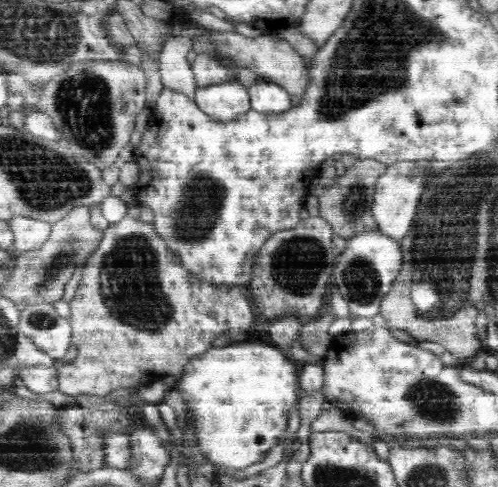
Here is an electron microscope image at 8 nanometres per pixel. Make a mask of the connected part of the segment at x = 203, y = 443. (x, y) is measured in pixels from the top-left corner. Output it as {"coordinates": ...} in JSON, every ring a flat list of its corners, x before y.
{"coordinates":[[245,340,209,348,188,362,175,388,183,394,185,406,191,410,197,447,209,464,220,466,222,470,224,467,244,470,264,460,270,449,279,443,280,436,286,432,291,410,299,404,298,370,290,358,274,344]]}

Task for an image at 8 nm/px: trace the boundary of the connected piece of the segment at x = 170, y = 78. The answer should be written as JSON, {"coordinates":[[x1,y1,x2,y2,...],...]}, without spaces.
{"coordinates":[[190,38,168,39,159,56,159,74,164,87,180,91,194,101,196,78,187,60,192,50]]}

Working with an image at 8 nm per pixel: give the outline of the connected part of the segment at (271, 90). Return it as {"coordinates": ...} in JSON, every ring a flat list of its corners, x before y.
{"coordinates":[[259,79,247,91,251,109,261,114,281,114,293,108,291,94,274,82]]}

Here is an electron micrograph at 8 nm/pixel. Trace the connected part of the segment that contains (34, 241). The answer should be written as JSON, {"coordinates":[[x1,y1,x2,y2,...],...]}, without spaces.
{"coordinates":[[15,216,9,220,13,232,12,251,20,254,40,248,51,233,51,224,27,216]]}

